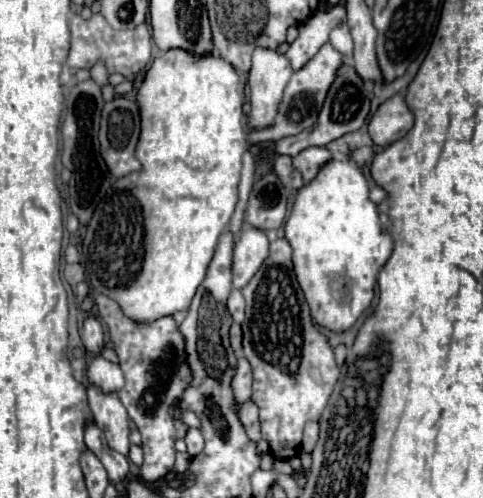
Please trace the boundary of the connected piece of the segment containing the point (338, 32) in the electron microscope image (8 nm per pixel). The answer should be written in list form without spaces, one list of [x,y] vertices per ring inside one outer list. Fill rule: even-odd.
[[[339,24],[339,26],[331,32],[329,42],[331,42],[345,58],[351,58],[351,56],[353,56],[353,40],[351,40],[349,26],[347,26],[347,24]]]

